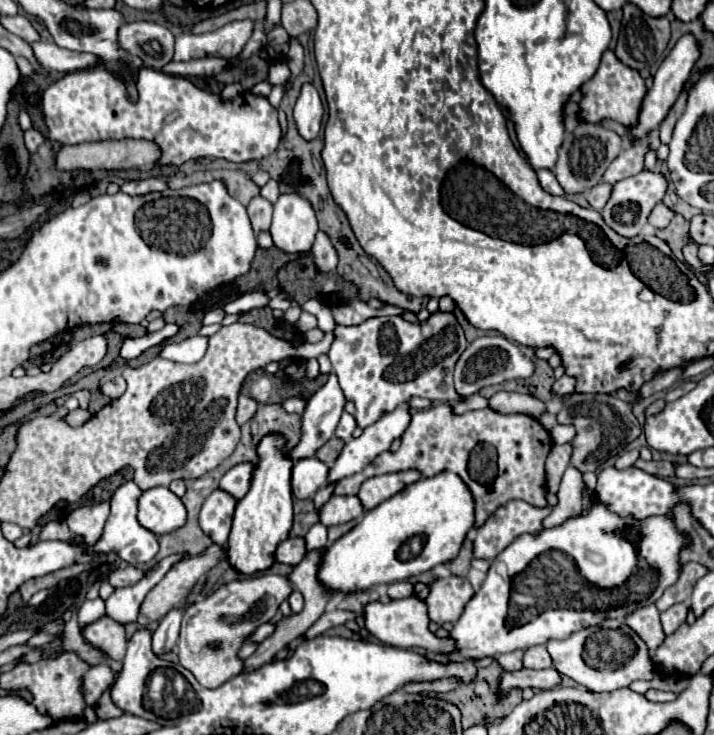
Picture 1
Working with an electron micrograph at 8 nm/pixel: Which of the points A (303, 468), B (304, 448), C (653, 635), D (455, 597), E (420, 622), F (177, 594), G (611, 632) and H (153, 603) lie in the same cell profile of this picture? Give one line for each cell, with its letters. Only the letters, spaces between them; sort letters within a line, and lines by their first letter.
A
B
C
D
E
F H
G

